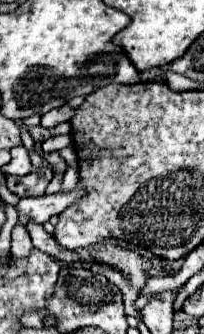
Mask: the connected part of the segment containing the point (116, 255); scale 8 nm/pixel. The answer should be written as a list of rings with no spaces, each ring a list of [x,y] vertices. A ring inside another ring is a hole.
[[[100,245],[94,259],[100,259],[100,263],[108,263],[116,267],[138,291],[144,289],[148,281],[148,271],[146,271],[146,263],[136,253],[114,245]]]

